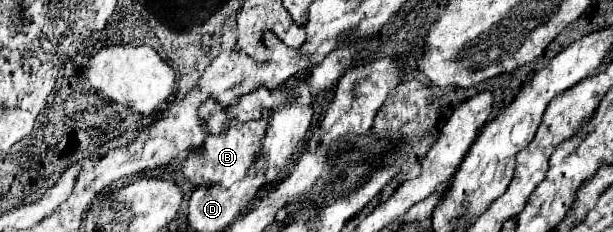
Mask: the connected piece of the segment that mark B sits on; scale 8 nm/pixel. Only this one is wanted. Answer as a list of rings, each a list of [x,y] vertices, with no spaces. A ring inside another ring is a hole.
[[[259,119],[259,121],[247,121],[247,123],[239,123],[239,121],[229,121],[225,125],[225,131],[221,135],[209,135],[203,143],[203,157],[197,155],[189,155],[185,159],[185,163],[181,165],[181,173],[183,177],[193,183],[195,187],[205,185],[205,187],[223,187],[229,189],[233,183],[241,181],[247,177],[249,167],[255,159],[255,151],[261,145],[261,139],[265,135],[267,129],[267,119]]]

